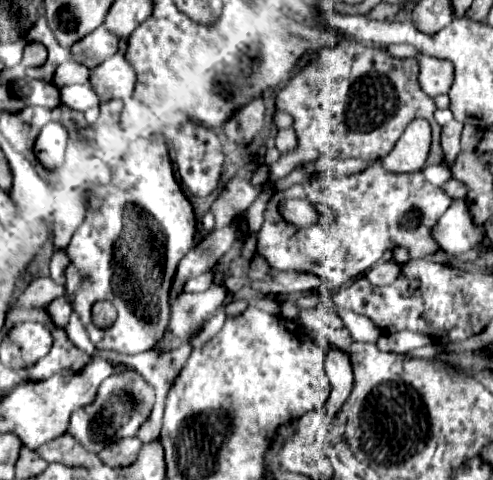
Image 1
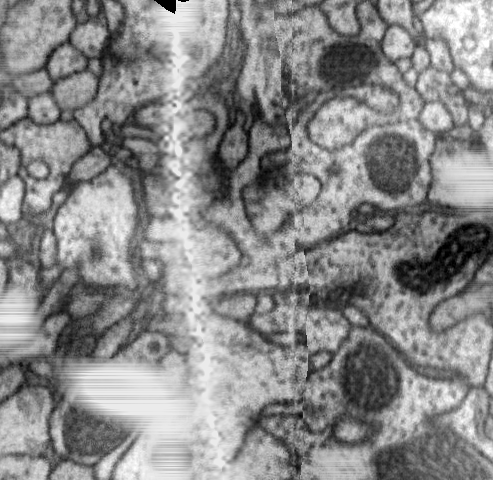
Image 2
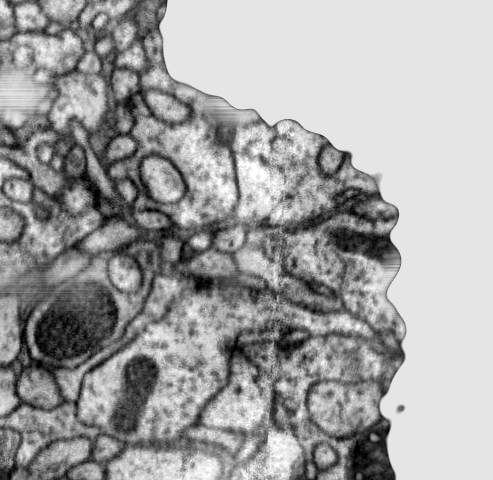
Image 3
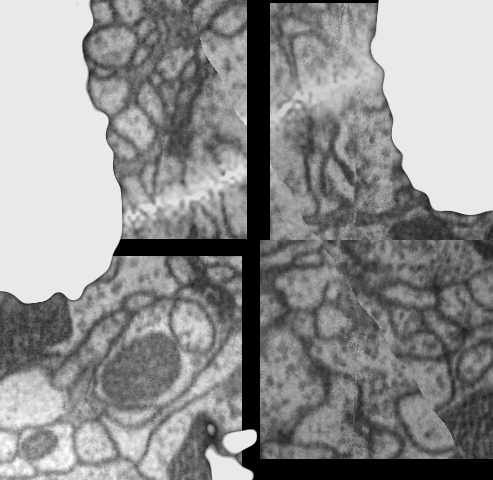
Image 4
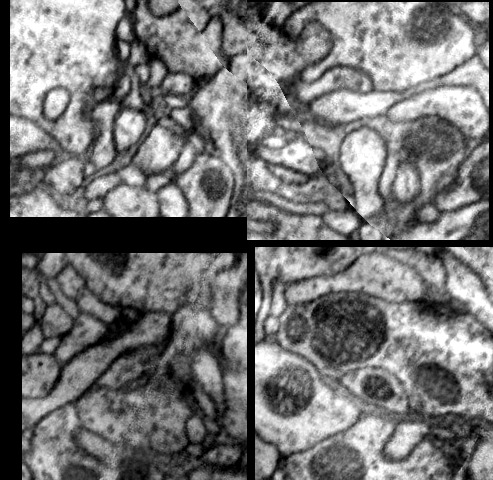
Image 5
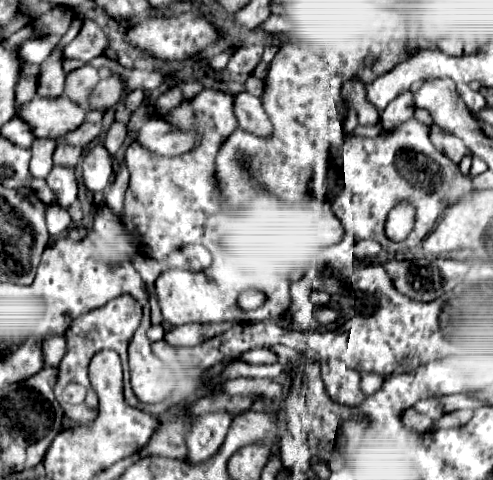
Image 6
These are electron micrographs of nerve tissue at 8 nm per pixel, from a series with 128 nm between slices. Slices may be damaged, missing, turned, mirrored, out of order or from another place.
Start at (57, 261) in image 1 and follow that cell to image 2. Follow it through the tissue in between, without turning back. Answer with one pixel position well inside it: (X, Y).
(48, 245)

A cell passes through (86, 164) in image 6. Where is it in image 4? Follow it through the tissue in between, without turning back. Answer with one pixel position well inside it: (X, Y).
(133, 123)

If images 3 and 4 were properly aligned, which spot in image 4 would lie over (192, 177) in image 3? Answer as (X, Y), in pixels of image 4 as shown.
(283, 214)

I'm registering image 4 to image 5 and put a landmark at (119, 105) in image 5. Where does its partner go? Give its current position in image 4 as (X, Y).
(149, 134)

